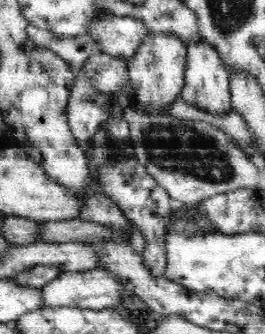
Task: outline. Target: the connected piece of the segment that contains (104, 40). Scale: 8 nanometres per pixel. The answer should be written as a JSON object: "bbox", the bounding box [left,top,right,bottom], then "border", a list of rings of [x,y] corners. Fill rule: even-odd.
{"bbox":[88,16,151,60],"border":[[[128,16],[94,18],[89,24],[88,33],[99,53],[124,60],[134,56],[140,44],[151,34],[139,18]]]}

